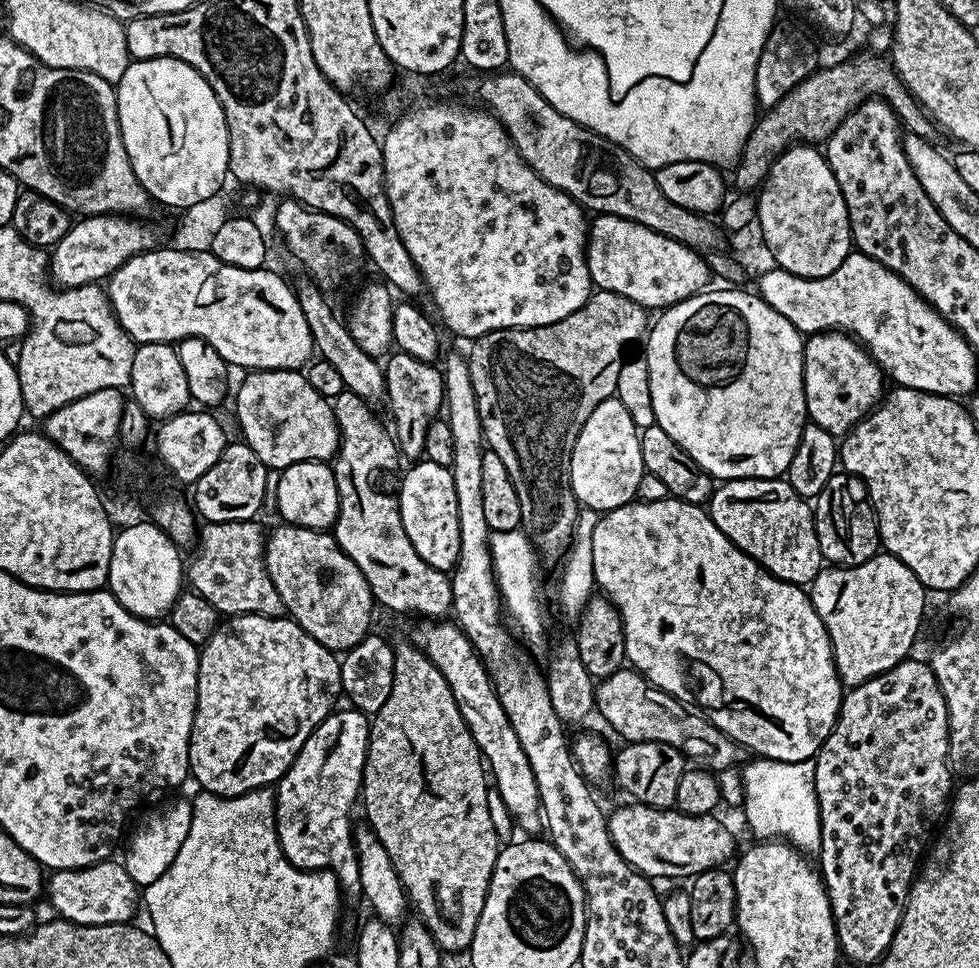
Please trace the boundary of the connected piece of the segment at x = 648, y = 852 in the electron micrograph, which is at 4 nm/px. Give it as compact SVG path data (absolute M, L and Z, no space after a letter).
M627 803L610 812L608 829L618 854L643 876L694 878L700 872L727 865L727 860L731 861L737 855L736 840L731 830L719 820L719 815L691 816L677 812L675 808L648 808L644 804Z

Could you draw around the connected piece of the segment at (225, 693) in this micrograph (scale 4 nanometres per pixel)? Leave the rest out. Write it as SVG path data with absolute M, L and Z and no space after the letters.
M246 614L217 623L199 654L196 709L188 751L190 776L198 780L203 791L226 797L279 784L294 758L298 758L306 738L337 707L336 695L342 692L337 653L316 642L287 615Z

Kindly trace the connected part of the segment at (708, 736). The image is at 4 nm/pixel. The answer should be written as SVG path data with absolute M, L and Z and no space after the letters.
M621 666L609 677L596 684L595 711L621 736L621 741L635 742L649 740L674 746L693 765L721 774L727 768L743 765L750 753L743 744L731 740L718 726L709 722L708 717L693 710L683 700L675 700L669 692L651 687L645 676L628 666Z

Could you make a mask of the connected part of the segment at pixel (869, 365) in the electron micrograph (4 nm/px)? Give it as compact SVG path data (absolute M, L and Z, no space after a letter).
M818 332L804 341L804 393L811 423L840 438L851 432L885 395L886 377L859 340L842 332Z

